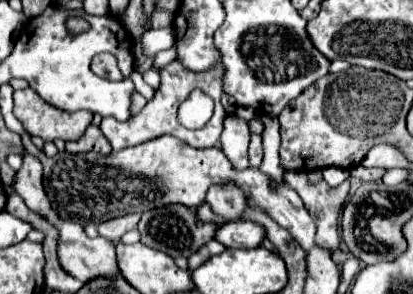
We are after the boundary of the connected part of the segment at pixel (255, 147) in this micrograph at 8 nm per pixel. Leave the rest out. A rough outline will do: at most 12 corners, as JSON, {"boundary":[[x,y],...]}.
{"boundary":[[252,135],[248,159],[250,167],[262,163],[262,137]]}

